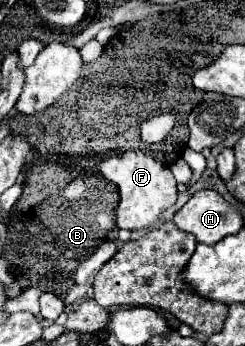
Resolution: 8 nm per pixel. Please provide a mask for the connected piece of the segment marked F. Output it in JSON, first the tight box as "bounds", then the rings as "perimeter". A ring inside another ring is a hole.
{"bounds":[99,151,177,231],"perimeter":[[[127,151],[123,155],[107,157],[101,161],[99,171],[105,179],[113,181],[119,187],[119,207],[117,207],[117,227],[139,231],[139,229],[151,229],[155,221],[161,219],[161,213],[165,207],[171,207],[177,201],[177,181],[173,173],[163,167],[159,161],[145,153]]]}

